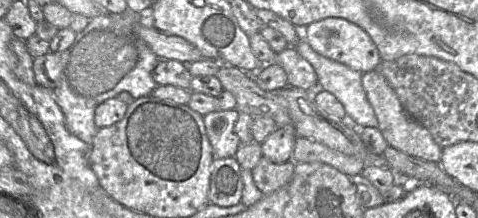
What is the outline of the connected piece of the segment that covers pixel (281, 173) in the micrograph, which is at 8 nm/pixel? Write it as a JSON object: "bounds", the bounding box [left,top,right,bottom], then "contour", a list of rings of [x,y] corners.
{"bounds":[252,156,294,195],"contour":[[[262,156],[252,169],[254,184],[263,195],[271,194],[290,181],[294,173],[294,166],[292,161],[276,164]]]}

